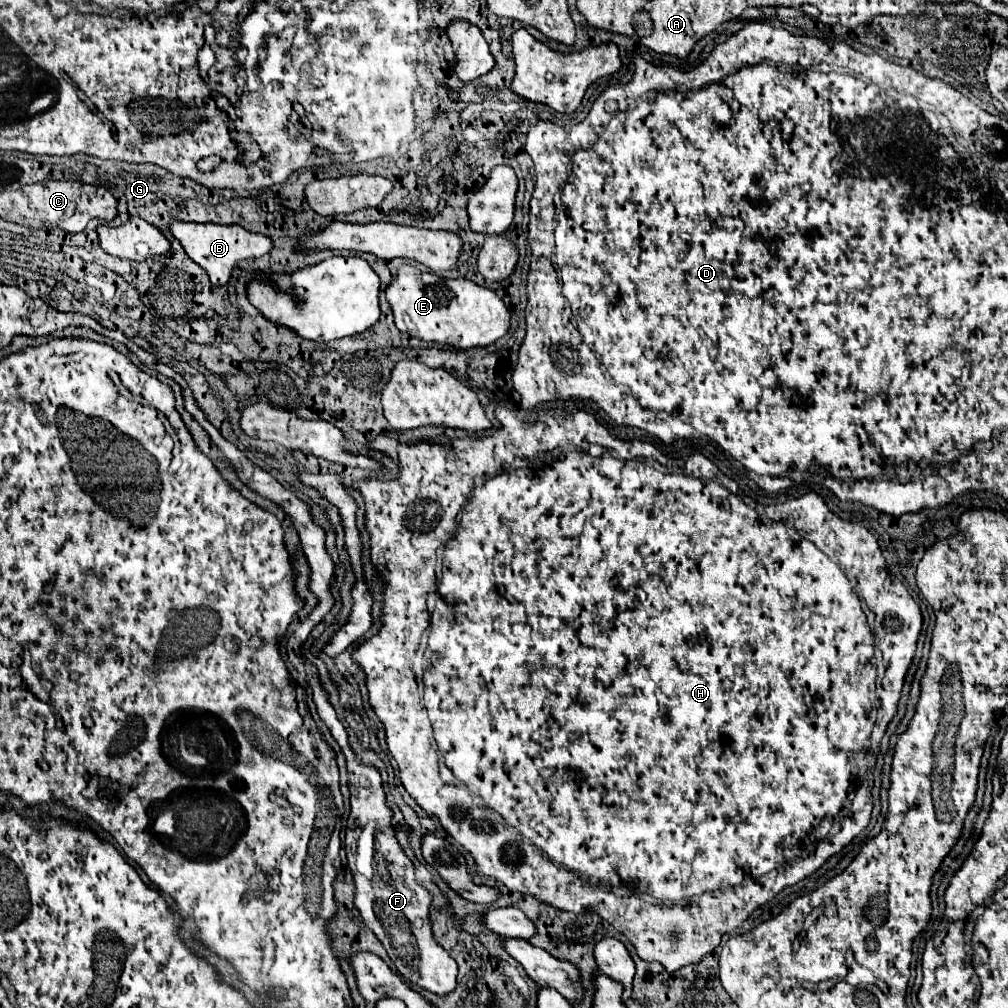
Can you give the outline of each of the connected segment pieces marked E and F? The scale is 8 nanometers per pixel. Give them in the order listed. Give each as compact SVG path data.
M401 265L385 295L399 331L423 341L449 345L451 349L491 345L509 329L511 317L501 297L469 279L447 279L427 269Z
M325 691L323 695L313 697L313 701L315 701L321 721L329 727L331 735L339 743L347 761L351 815L347 819L345 851L347 851L347 861L353 873L353 883L355 883L353 905L357 907L365 925L377 935L377 939L387 949L399 975L405 981L443 997L455 989L457 963L433 939L431 921L429 921L431 893L425 891L415 881L413 863L403 853L403 847L395 839L395 833L391 827L391 811L385 805L385 791L381 785L381 775L375 767L367 767L355 761L355 753L351 751L349 741L347 741L347 731L337 719L333 707L329 705Z

